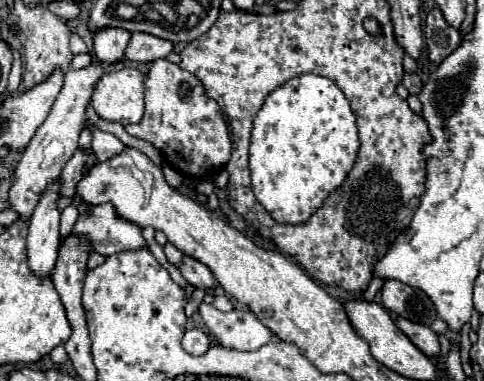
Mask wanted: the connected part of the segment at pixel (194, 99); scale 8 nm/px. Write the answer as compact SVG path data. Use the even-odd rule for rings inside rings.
M156 59L146 75L146 111L140 123L126 125L128 135L152 143L184 179L212 179L228 161L232 143L228 125L216 101L210 101L200 79L178 65Z

